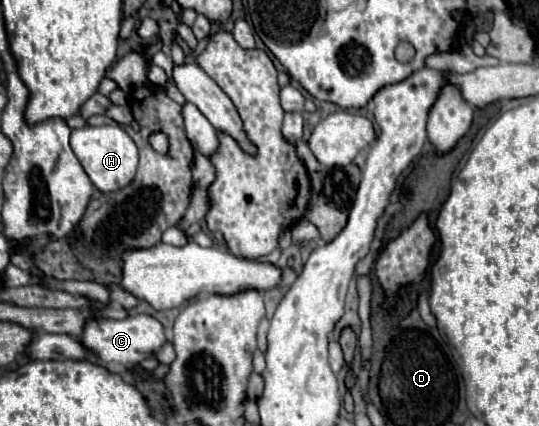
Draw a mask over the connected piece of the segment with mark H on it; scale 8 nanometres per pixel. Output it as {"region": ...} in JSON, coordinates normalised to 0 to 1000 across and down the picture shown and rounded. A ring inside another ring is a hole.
{"region":[[[154,296],[132,310],[132,347],[169,427],[187,451],[213,451],[236,437],[254,399],[254,343],[224,296]]]}

